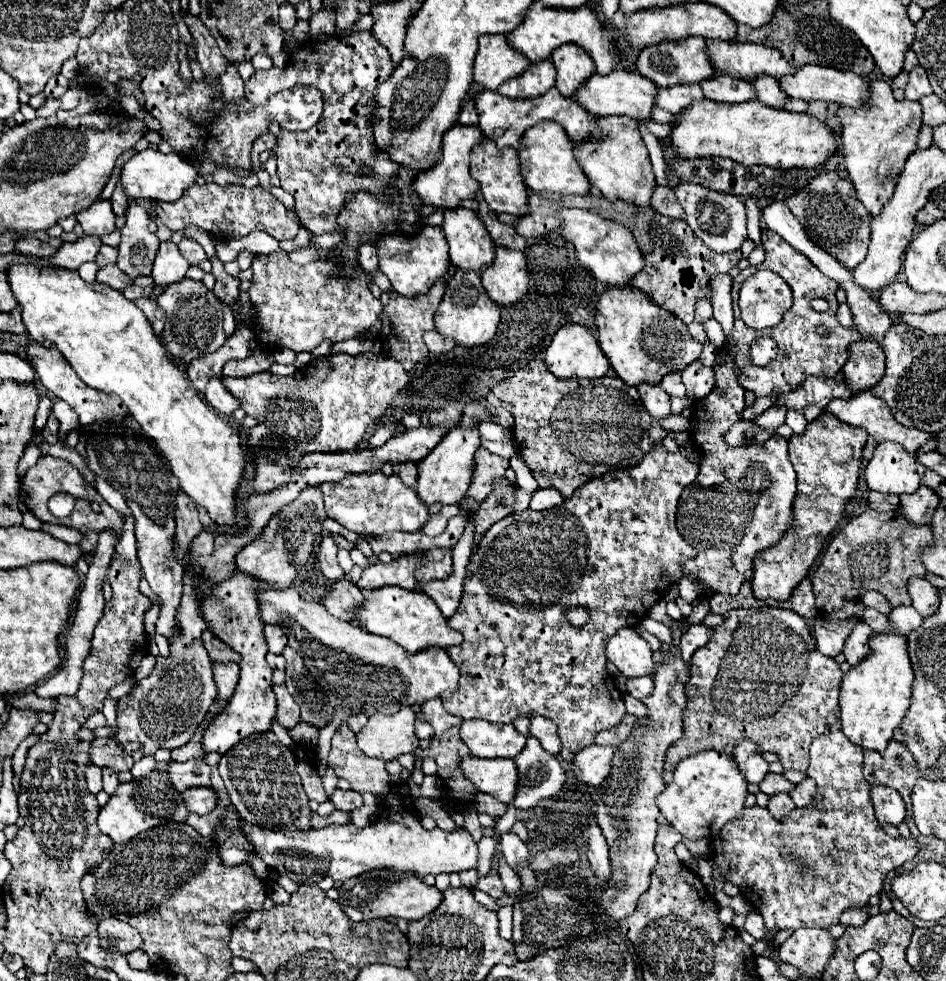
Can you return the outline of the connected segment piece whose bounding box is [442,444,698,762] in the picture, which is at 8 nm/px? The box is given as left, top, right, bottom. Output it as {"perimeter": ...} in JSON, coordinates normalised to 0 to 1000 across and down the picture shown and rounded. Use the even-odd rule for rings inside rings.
{"perimeter":[[[696,453],[696,457],[691,457],[691,461],[685,461],[679,467],[679,473],[672,473],[670,477],[660,477],[658,481],[647,481],[645,485],[636,485],[632,489],[624,489],[624,493],[617,493],[615,497],[611,497],[611,502],[607,502],[607,506],[603,506],[600,510],[596,510],[592,516],[581,518],[581,520],[573,520],[573,522],[564,522],[564,520],[554,520],[554,522],[541,522],[539,526],[526,530],[524,534],[520,534],[507,555],[503,557],[503,561],[497,567],[497,573],[493,577],[495,585],[490,589],[490,606],[488,606],[488,614],[482,622],[482,626],[478,628],[478,632],[474,632],[474,638],[488,644],[490,652],[486,659],[478,659],[474,661],[474,669],[478,671],[478,675],[486,681],[486,699],[484,705],[474,705],[471,709],[467,709],[469,714],[469,722],[480,728],[486,730],[490,734],[499,734],[499,732],[507,732],[507,734],[516,734],[516,736],[541,736],[545,730],[562,730],[562,728],[573,728],[581,734],[588,736],[590,740],[590,748],[594,754],[594,765],[592,765],[592,773],[596,777],[605,777],[607,771],[611,769],[611,765],[628,758],[628,752],[634,744],[647,742],[651,740],[658,730],[662,728],[660,722],[660,714],[658,707],[649,707],[649,697],[645,697],[647,693],[643,693],[643,683],[641,683],[641,654],[649,648],[649,644],[653,640],[660,638],[674,638],[685,622],[689,620],[691,614],[696,614],[704,601],[708,599],[710,593],[719,591],[719,581],[721,581],[721,573],[729,567],[734,567],[734,559],[729,559],[721,546],[715,540],[715,514],[717,508],[721,504],[721,499],[734,491],[738,483],[738,473],[725,469],[723,465],[719,465],[717,461],[706,463],[700,453]],[[605,618],[619,618],[622,622],[622,634],[617,638],[605,638],[598,630],[598,624]]]}

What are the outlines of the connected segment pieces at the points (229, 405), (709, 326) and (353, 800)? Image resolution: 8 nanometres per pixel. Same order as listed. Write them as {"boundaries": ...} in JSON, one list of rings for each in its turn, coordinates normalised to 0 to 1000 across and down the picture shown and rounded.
{"boundaries":[[[[233,385],[222,387],[222,393],[218,396],[216,404],[218,404],[218,410],[220,410],[226,418],[230,418],[233,422],[237,422],[237,424],[245,424],[245,420],[254,414],[252,408],[249,408],[243,400],[239,400],[239,396],[237,396],[235,389],[233,389]]],[[[751,324],[751,326],[746,326],[744,328],[744,334],[746,334],[746,340],[748,340],[748,347],[755,351],[755,353],[759,353],[759,355],[763,355],[765,353],[765,338],[763,338],[763,332],[755,326],[755,324]]],[[[355,803],[353,809],[349,811],[349,818],[362,828],[372,828],[376,824],[383,824],[383,811],[378,807],[374,807],[374,805],[364,807],[364,805]]]]}

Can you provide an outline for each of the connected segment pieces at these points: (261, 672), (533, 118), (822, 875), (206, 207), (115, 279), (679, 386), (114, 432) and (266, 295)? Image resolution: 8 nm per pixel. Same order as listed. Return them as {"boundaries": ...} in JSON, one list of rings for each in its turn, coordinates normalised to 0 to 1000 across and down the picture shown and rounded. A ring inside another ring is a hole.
{"boundaries":[[[[249,581],[243,589],[235,591],[233,595],[218,591],[214,587],[205,587],[205,591],[211,591],[211,597],[207,597],[209,603],[209,618],[211,628],[218,632],[220,642],[235,652],[239,659],[243,659],[247,665],[256,669],[254,673],[254,693],[247,703],[247,709],[243,712],[241,720],[220,738],[216,750],[214,750],[214,765],[218,769],[230,767],[237,769],[243,765],[252,754],[260,752],[268,746],[281,746],[288,742],[288,734],[292,730],[292,712],[288,705],[288,683],[281,677],[281,650],[279,650],[279,632],[273,624],[273,606],[277,601],[285,601],[288,597],[279,591],[273,591],[268,587],[262,587],[254,581]]],[[[581,90],[573,98],[554,100],[554,102],[539,102],[522,92],[510,92],[501,98],[501,106],[503,106],[505,118],[507,118],[507,130],[510,130],[512,139],[522,143],[526,149],[548,151],[552,133],[560,130],[573,122],[590,124],[605,143],[617,143],[619,139],[628,139],[628,118],[624,114],[619,114],[615,108],[611,108],[605,100],[594,98],[588,90]]],[[[888,744],[873,746],[858,754],[854,791],[865,801],[860,820],[856,820],[856,824],[841,824],[831,836],[827,836],[827,840],[822,840],[810,824],[786,824],[786,832],[770,838],[757,850],[753,860],[753,873],[761,883],[765,897],[782,905],[782,911],[801,932],[808,934],[812,948],[875,946],[886,942],[892,928],[918,922],[920,913],[930,911],[934,893],[970,871],[970,858],[966,852],[943,854],[928,844],[928,836],[918,811],[920,799],[911,791],[911,762],[899,756]],[[833,871],[839,871],[858,887],[858,891],[850,891],[848,885],[833,877]]],[[[203,188],[186,206],[165,206],[165,220],[180,234],[192,234],[197,228],[207,228],[220,234],[230,245],[256,243],[256,241],[262,241],[266,234],[279,234],[288,239],[292,245],[309,245],[317,230],[315,220],[302,214],[300,208],[294,206],[277,190],[271,190],[268,194],[260,194],[258,190],[252,190],[252,188],[245,188],[245,190]]],[[[112,271],[112,273],[106,273],[104,279],[101,279],[101,285],[104,287],[110,287],[123,296],[131,296],[133,292],[140,292],[140,285],[127,277],[123,271]]],[[[708,379],[708,381],[704,381],[704,383],[700,385],[698,393],[700,393],[708,404],[725,404],[725,393],[721,391],[717,379]]],[[[142,426],[133,428],[108,428],[89,436],[91,442],[91,475],[112,487],[131,506],[135,518],[144,528],[144,548],[146,548],[146,571],[152,581],[161,603],[169,612],[169,630],[165,632],[165,646],[184,652],[192,644],[186,636],[186,626],[192,608],[192,585],[195,579],[182,569],[184,550],[184,508],[190,499],[188,489],[182,485],[178,469],[165,457],[165,453],[150,440]]],[[[300,255],[266,265],[262,302],[273,316],[271,349],[277,357],[292,359],[307,355],[311,359],[328,359],[342,347],[362,349],[376,345],[397,328],[404,308],[391,298],[391,279],[376,271],[372,275],[374,281],[355,281],[357,273],[357,267],[351,263],[317,271]]]]}

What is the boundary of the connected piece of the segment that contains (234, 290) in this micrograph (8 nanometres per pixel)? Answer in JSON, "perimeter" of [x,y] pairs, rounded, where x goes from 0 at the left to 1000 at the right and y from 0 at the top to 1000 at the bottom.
{"perimeter":[[[224,261],[222,267],[224,267],[224,279],[226,279],[226,283],[228,283],[228,292],[226,292],[224,298],[226,298],[235,308],[239,308],[239,310],[243,312],[243,310],[252,304],[252,290],[254,290],[254,285],[247,283],[247,281],[243,281],[243,279],[239,279],[237,269],[235,269],[228,261]]]}

